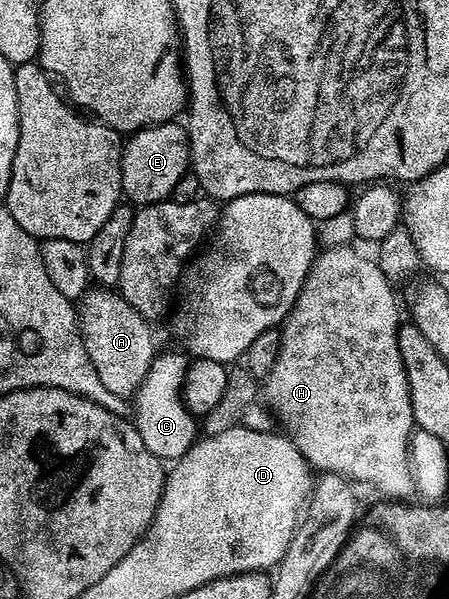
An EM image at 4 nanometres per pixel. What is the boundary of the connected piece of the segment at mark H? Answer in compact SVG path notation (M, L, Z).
M346 245L320 252L319 262L301 292L296 310L284 324L281 346L272 360L273 376L263 391L269 394L273 411L285 426L284 434L293 440L310 468L346 475L357 483L370 483L375 490L385 494L382 496L405 501L415 491L409 458L415 424L409 378L397 336L403 320L397 312L394 284L380 268L378 260L368 259L353 249Z

